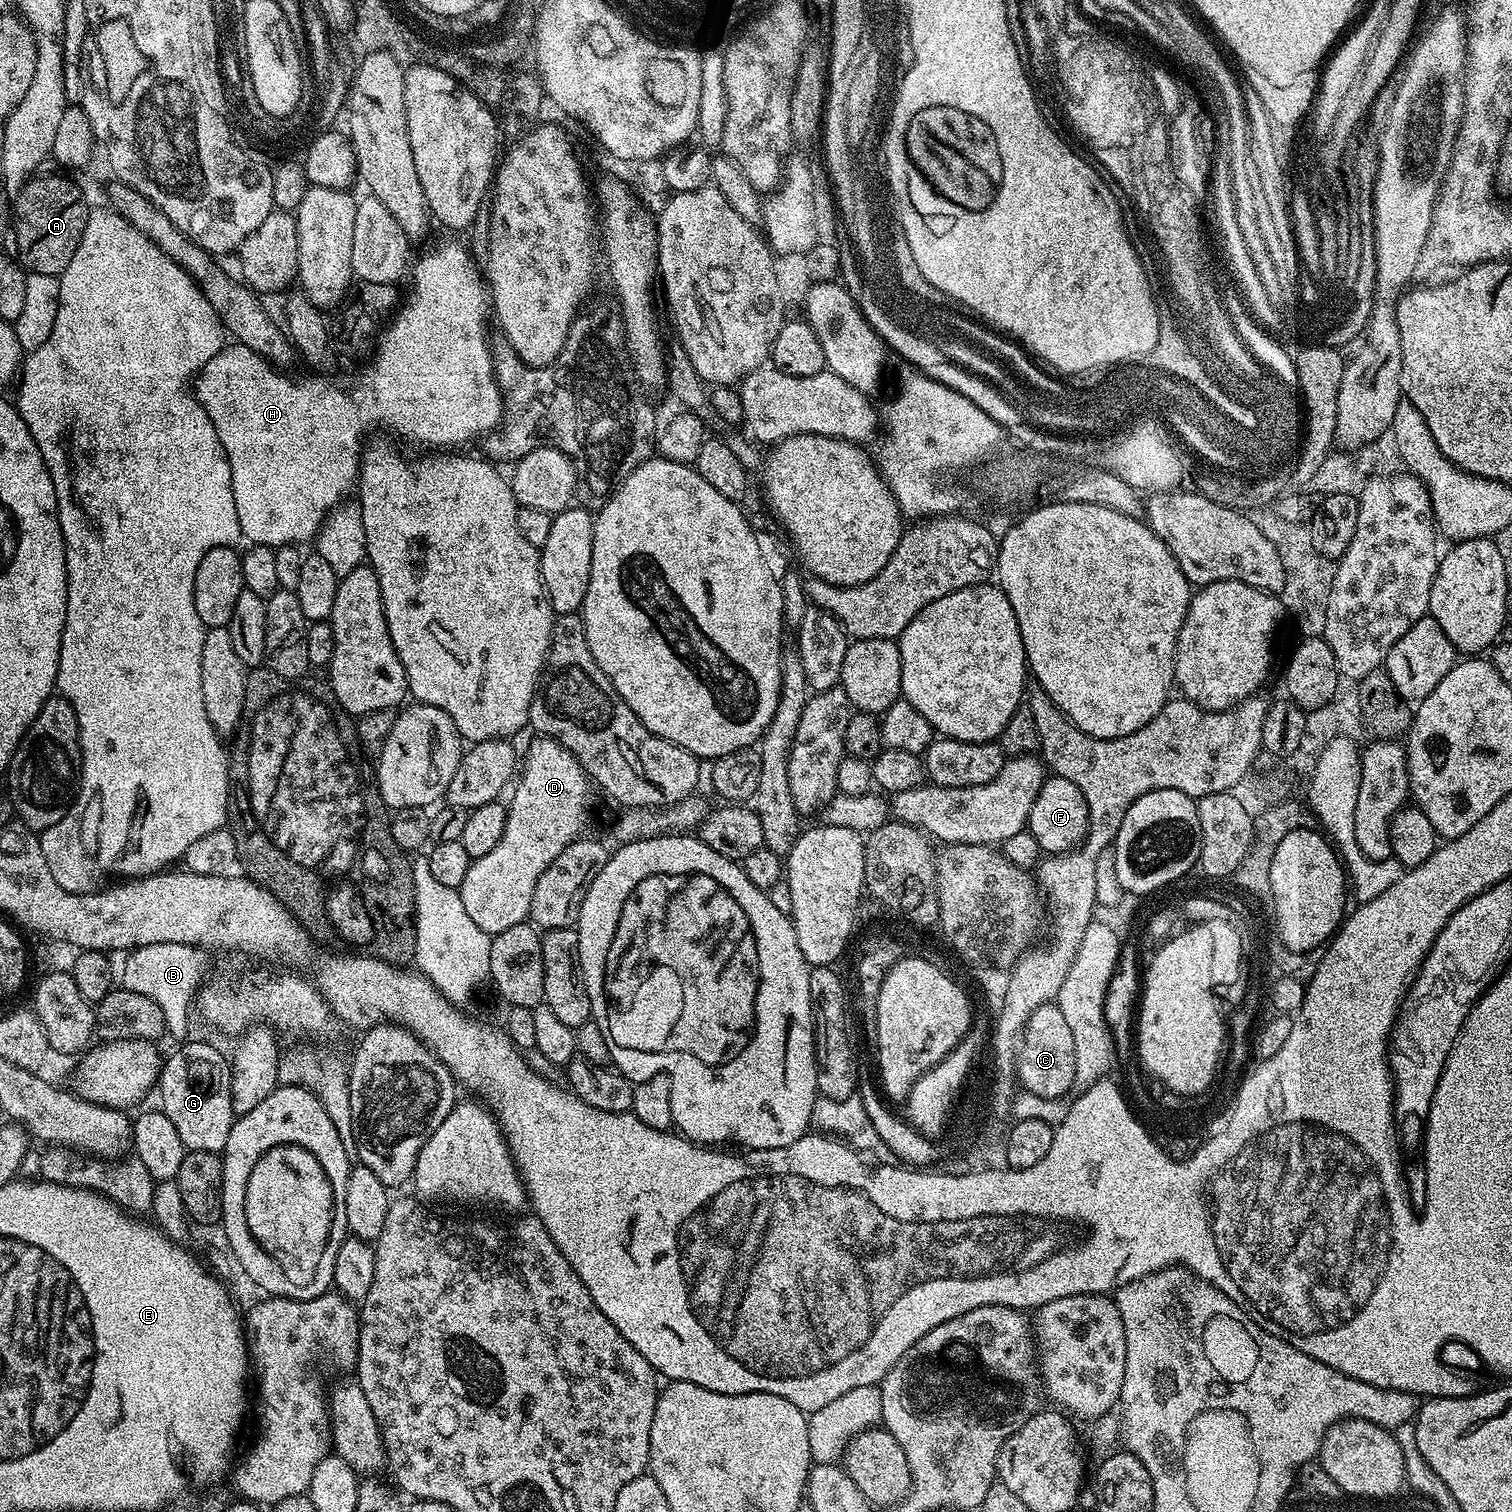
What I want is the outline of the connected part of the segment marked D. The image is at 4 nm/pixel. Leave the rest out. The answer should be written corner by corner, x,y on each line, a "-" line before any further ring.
542,735
535,739
528,744
528,757
523,757
522,771
511,789
508,825
498,846
472,861
470,870
466,870
466,882
458,889
466,914
491,937
529,919
534,886
538,886
542,870
583,833
580,831
588,816
590,781
584,769
557,740

